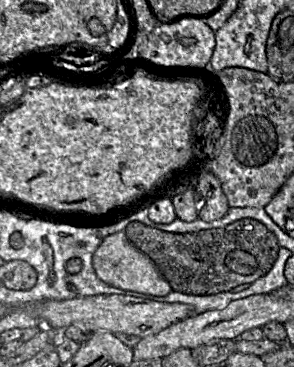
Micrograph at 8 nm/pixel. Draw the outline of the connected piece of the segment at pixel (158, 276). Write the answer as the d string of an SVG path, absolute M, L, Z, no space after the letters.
M124 230L106 237L95 251L92 262L98 278L112 287L153 296L166 296L172 291L155 263L127 239Z

